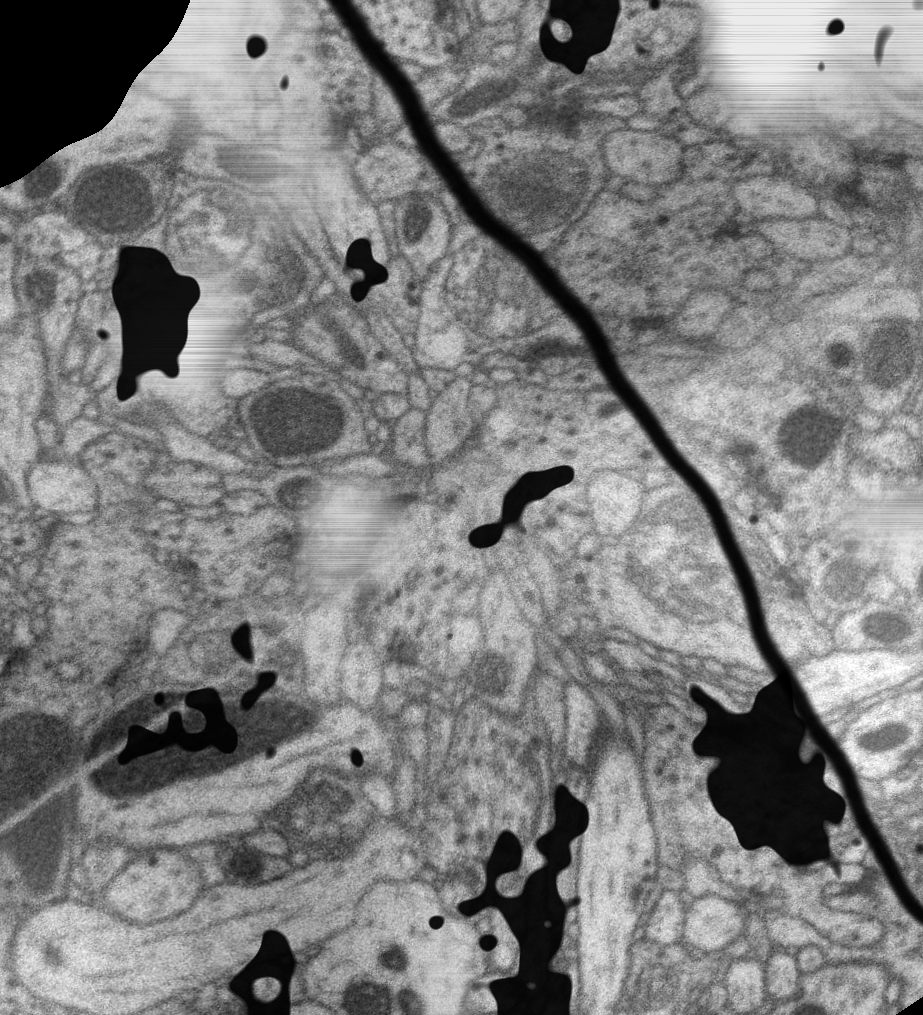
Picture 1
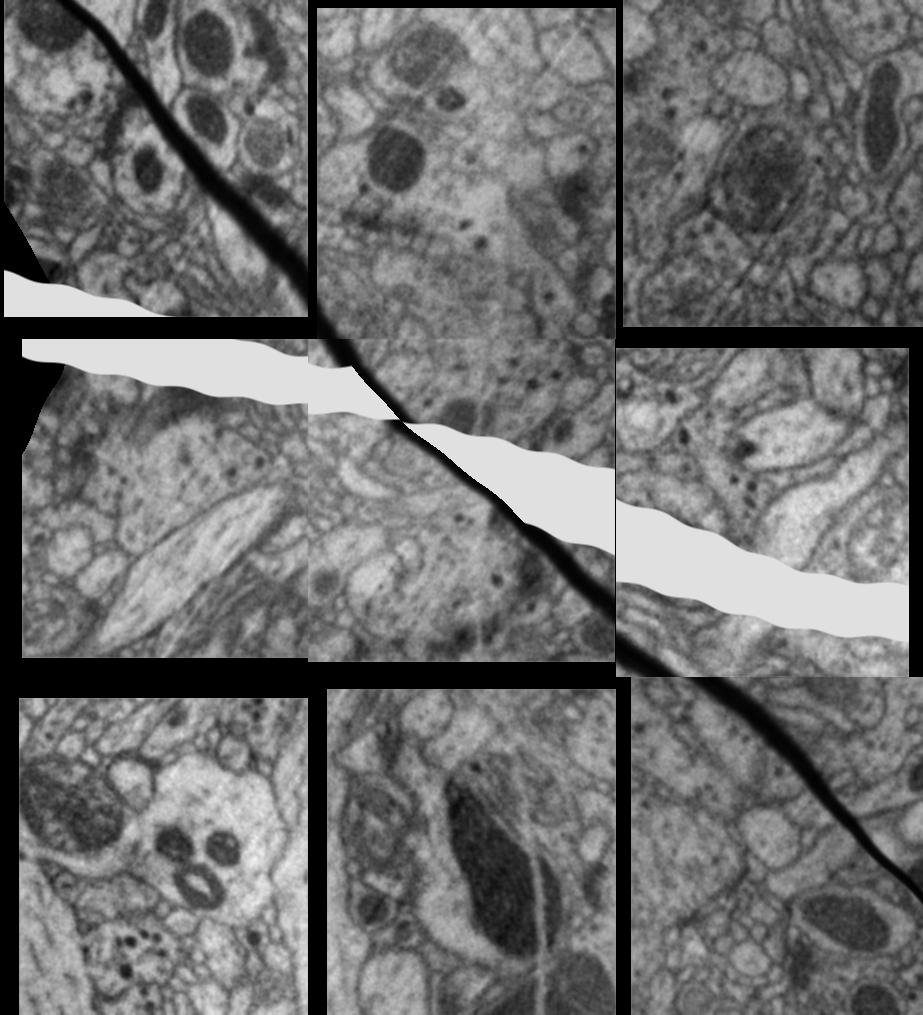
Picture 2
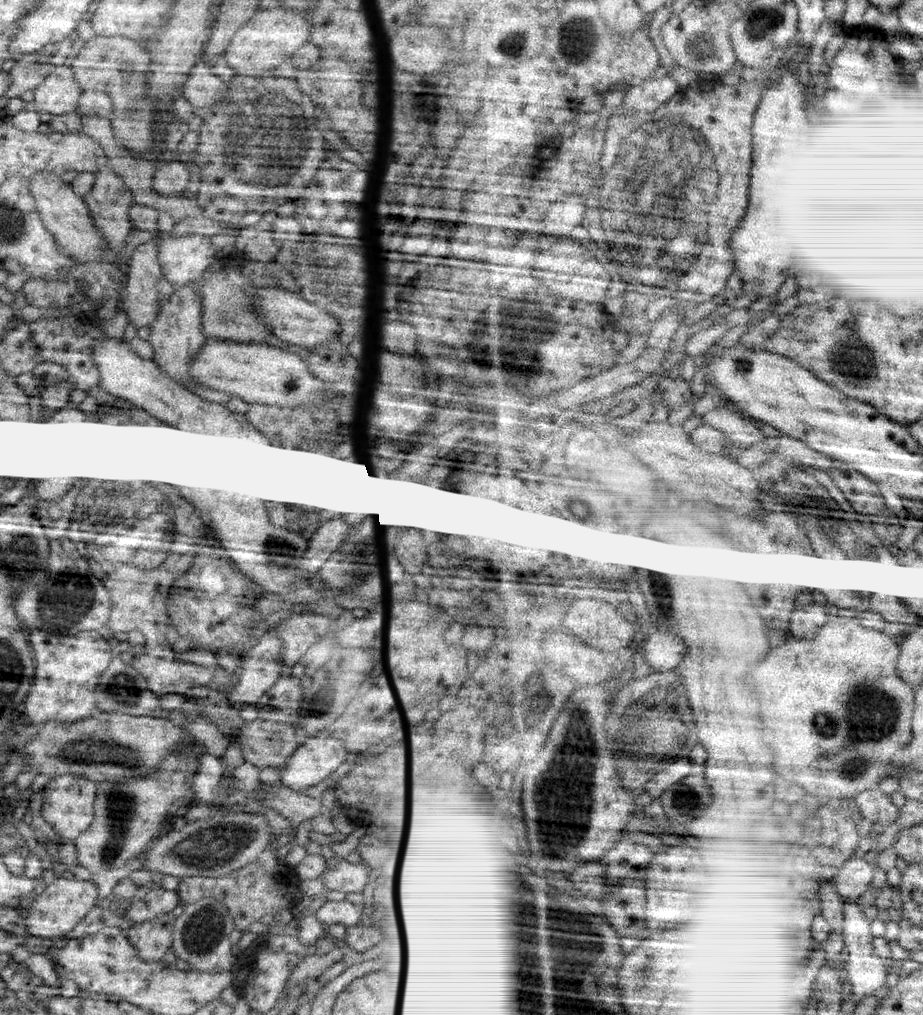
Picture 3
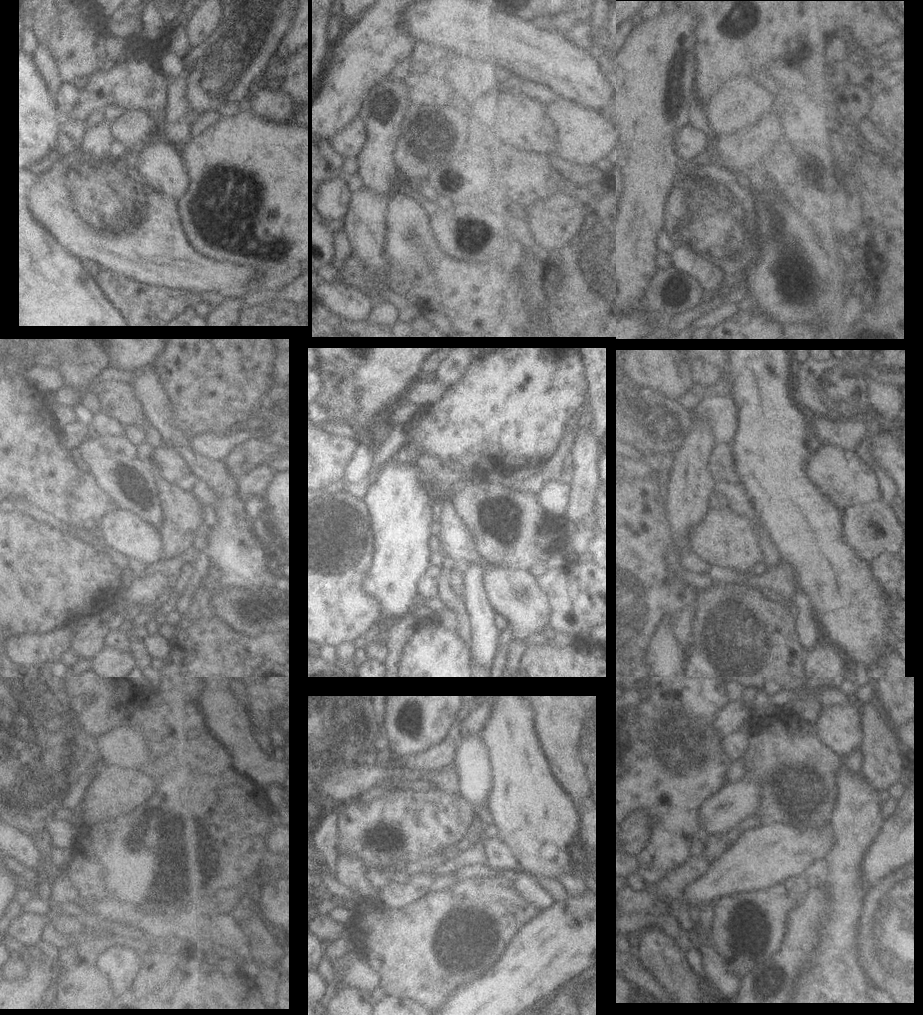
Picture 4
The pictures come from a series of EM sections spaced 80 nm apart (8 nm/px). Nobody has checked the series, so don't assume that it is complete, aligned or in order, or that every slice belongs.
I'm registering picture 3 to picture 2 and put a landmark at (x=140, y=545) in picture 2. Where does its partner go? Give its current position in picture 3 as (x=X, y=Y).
(x=905, y=411)

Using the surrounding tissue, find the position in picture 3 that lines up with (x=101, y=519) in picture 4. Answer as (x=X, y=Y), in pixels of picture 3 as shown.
(x=351, y=741)

